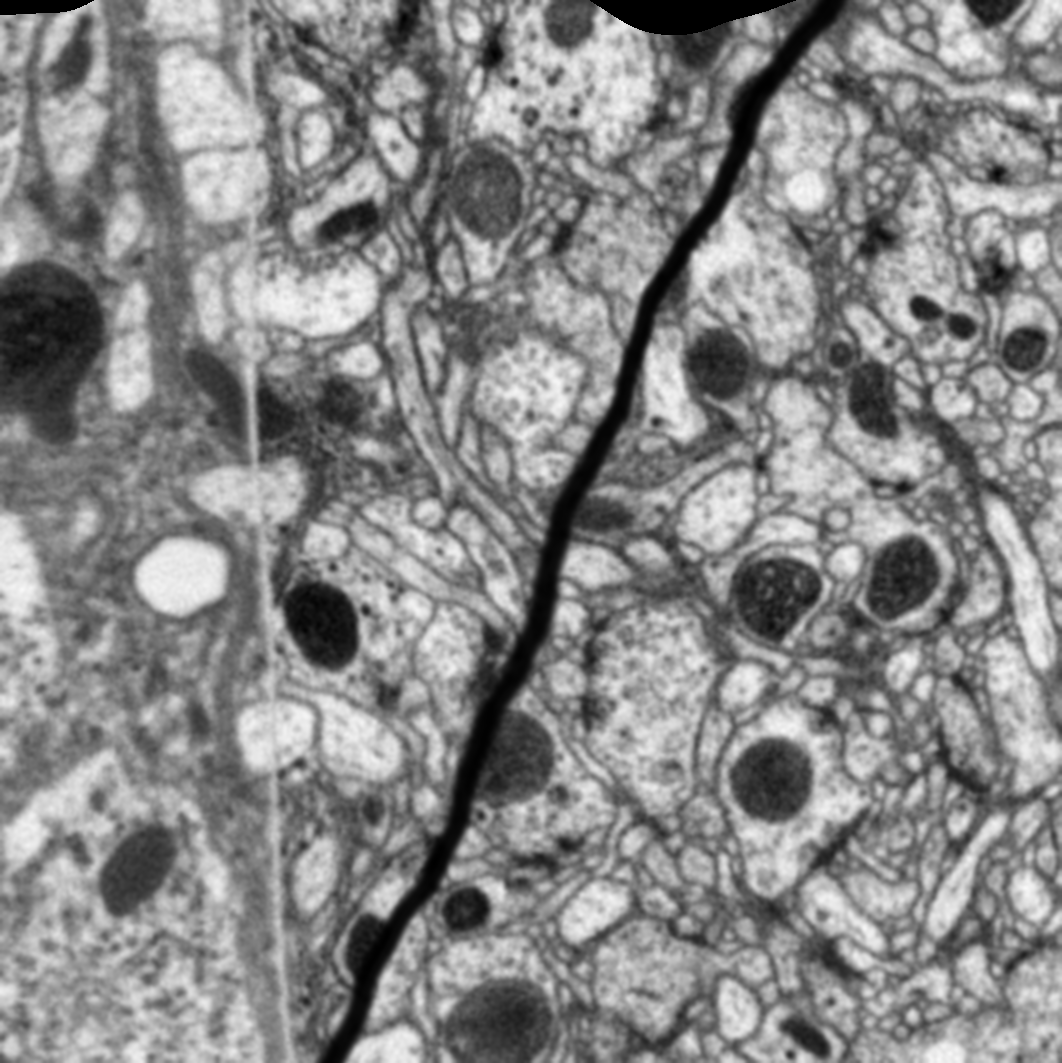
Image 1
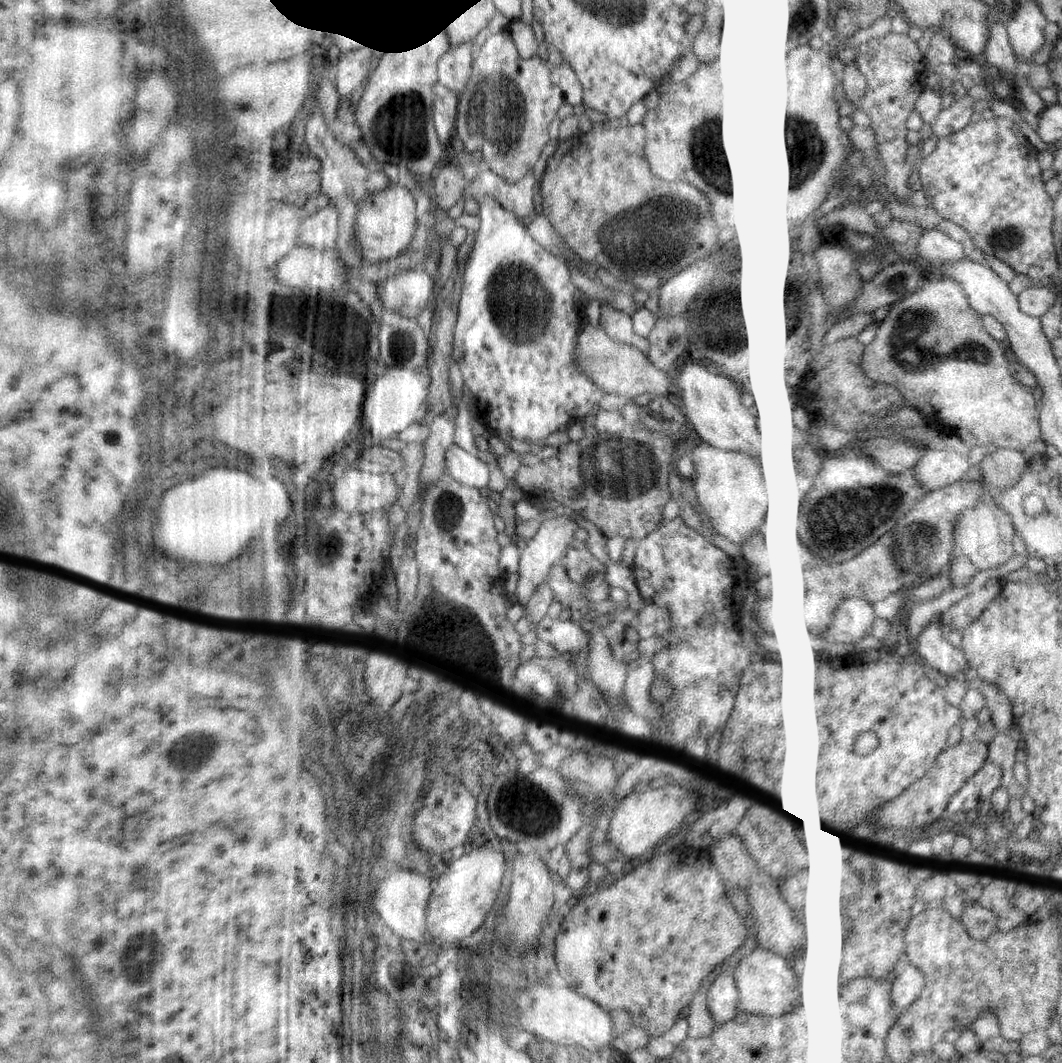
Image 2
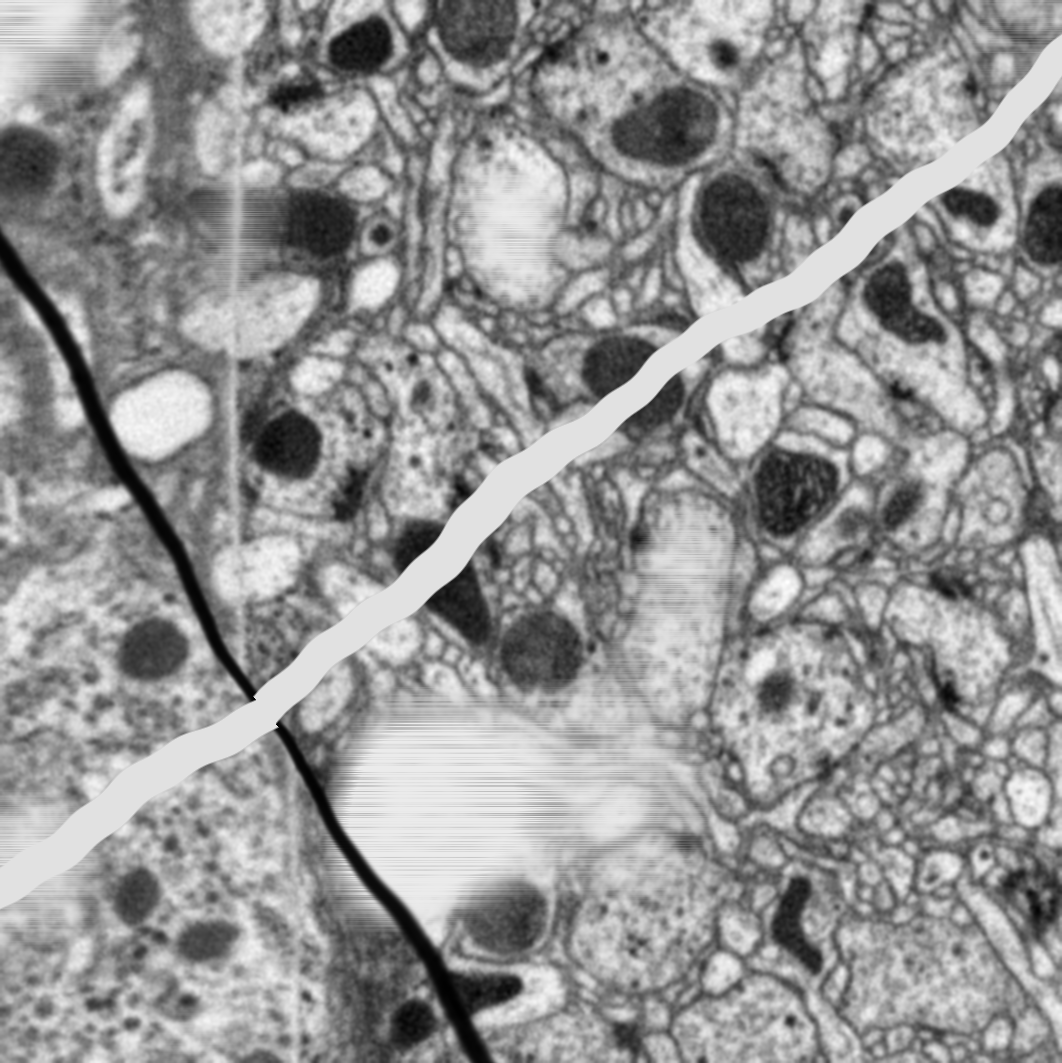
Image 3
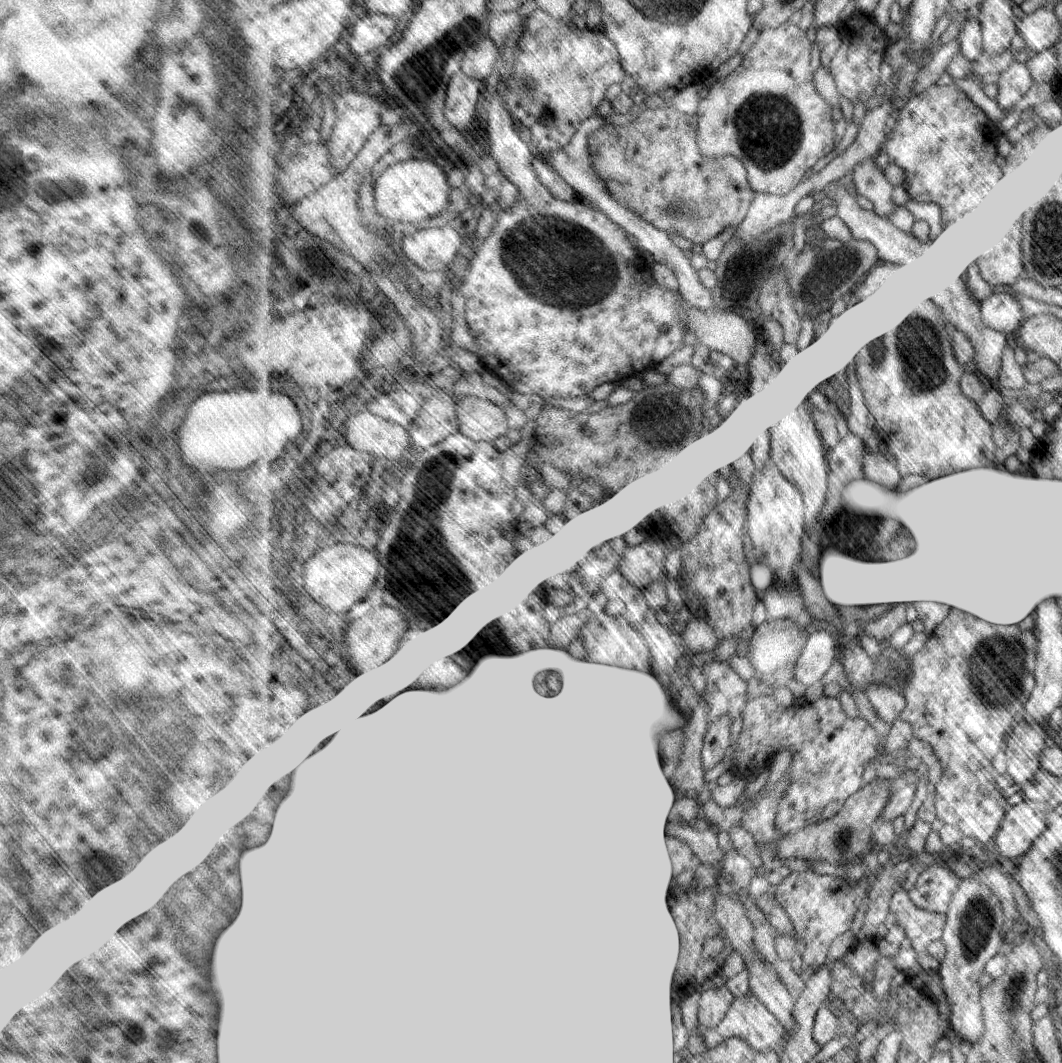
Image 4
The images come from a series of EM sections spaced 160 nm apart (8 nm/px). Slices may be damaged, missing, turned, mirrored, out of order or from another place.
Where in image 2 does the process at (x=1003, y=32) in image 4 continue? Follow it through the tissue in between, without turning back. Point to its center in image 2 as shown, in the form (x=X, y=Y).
(x=1027, y=30)

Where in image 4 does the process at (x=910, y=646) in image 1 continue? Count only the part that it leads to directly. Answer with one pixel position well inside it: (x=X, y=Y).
(x=971, y=679)

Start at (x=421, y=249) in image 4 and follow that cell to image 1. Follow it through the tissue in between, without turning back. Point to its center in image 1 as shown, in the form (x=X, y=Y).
(x=364, y=361)

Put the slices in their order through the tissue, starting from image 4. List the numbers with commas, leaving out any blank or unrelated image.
4, 2, 3, 1

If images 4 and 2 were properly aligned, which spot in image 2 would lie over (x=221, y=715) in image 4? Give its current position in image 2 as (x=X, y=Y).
(x=254, y=775)

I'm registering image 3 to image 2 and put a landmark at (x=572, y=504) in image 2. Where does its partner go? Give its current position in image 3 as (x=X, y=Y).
(x=566, y=407)

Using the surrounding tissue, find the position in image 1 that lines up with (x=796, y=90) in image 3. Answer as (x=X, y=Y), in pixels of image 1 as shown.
(x=775, y=232)

